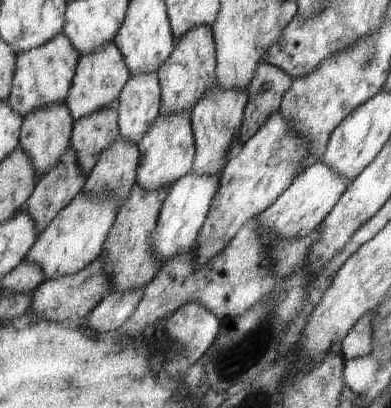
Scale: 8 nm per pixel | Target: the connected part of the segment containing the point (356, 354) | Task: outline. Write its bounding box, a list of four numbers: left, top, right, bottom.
[341,311,374,360]

